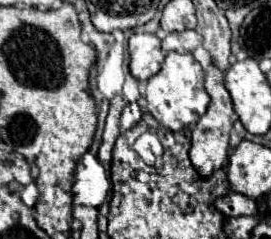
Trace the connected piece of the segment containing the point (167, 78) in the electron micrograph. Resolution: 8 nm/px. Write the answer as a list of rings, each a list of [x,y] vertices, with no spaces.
[[[167,53],[161,69],[147,81],[145,87],[147,97],[147,111],[169,131],[181,131],[193,123],[207,111],[209,95],[205,91],[205,77],[203,67],[191,53]]]

